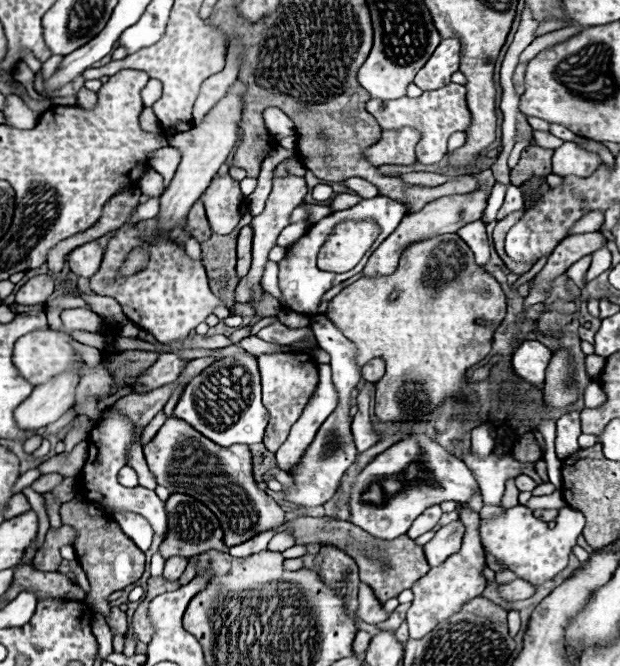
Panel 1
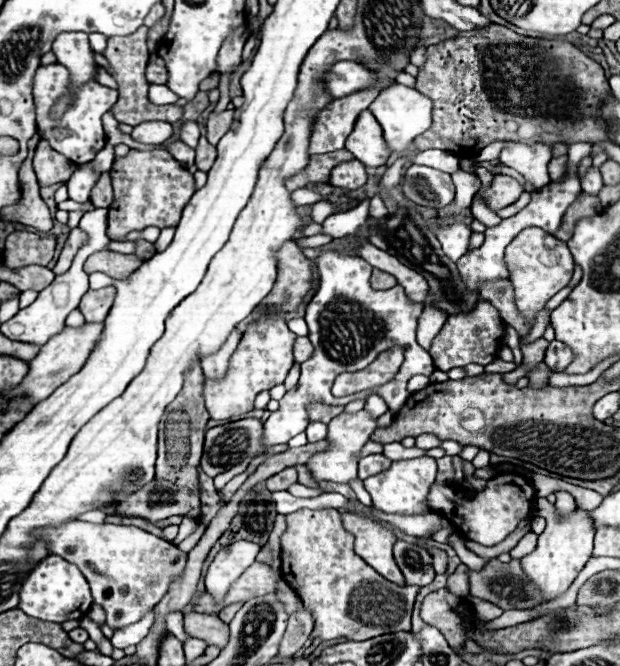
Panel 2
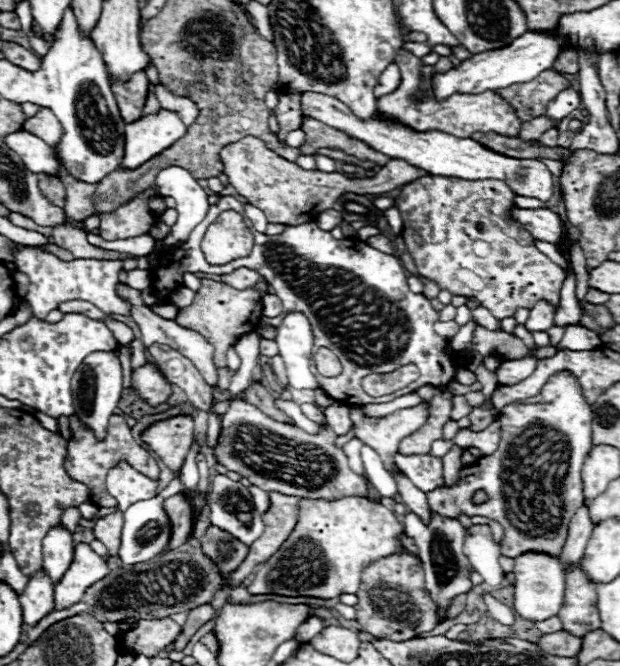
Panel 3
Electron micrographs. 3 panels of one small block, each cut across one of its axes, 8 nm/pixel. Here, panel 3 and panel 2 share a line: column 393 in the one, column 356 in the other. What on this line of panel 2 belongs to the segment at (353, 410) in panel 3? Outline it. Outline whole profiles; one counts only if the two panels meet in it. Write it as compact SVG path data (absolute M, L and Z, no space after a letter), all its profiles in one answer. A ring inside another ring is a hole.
M364 410L356 412L356 414L338 414L336 418L332 418L328 422L328 434L326 434L326 440L328 440L328 450L324 452L318 452L314 454L308 462L306 462L306 468L310 472L310 478L314 482L340 482L340 484L348 484L350 480L356 478L356 470L358 470L358 458L360 458L360 452L362 452L362 446L370 440L372 432L376 430L376 420L372 420L370 416L364 414Z

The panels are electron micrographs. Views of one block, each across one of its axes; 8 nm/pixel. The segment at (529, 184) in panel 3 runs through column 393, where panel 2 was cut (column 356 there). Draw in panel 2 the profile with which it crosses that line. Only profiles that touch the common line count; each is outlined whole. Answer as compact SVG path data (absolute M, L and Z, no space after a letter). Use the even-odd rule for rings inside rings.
M364 110L358 116L356 126L346 140L346 150L350 150L364 166L378 168L386 164L388 150L382 138L382 128L370 110Z

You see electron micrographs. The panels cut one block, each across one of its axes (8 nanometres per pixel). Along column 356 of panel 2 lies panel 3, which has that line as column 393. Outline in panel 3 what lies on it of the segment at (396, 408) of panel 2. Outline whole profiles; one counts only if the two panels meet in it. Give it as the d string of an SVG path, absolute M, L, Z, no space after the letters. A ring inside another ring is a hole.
M220 196L218 202L206 212L206 218L192 230L190 238L182 242L182 246L174 248L174 252L166 250L160 256L156 268L152 270L152 286L156 288L154 294L160 300L168 300L170 294L182 286L182 272L230 274L240 266L260 272L276 290L276 296L282 298L284 314L286 310L298 310L308 316L314 328L314 350L324 346L338 356L342 364L338 378L326 378L318 374L316 368L312 374L318 380L318 388L334 400L346 404L382 404L414 392L420 386L446 386L454 380L456 370L464 366L464 358L448 346L446 338L442 340L442 336L434 332L434 322L440 314L430 306L430 300L424 294L414 294L408 288L408 276L400 258L384 254L360 240L350 240L344 244L342 240L332 238L330 232L310 222L306 226L286 226L286 230L278 236L260 234L250 226L250 232L254 234L252 254L246 258L236 258L226 266L214 266L206 262L200 242L208 224L214 222L214 218L218 218L224 210L242 214L242 204L234 196ZM410 362L420 368L420 376L408 388L382 398L364 394L364 376L394 372Z

